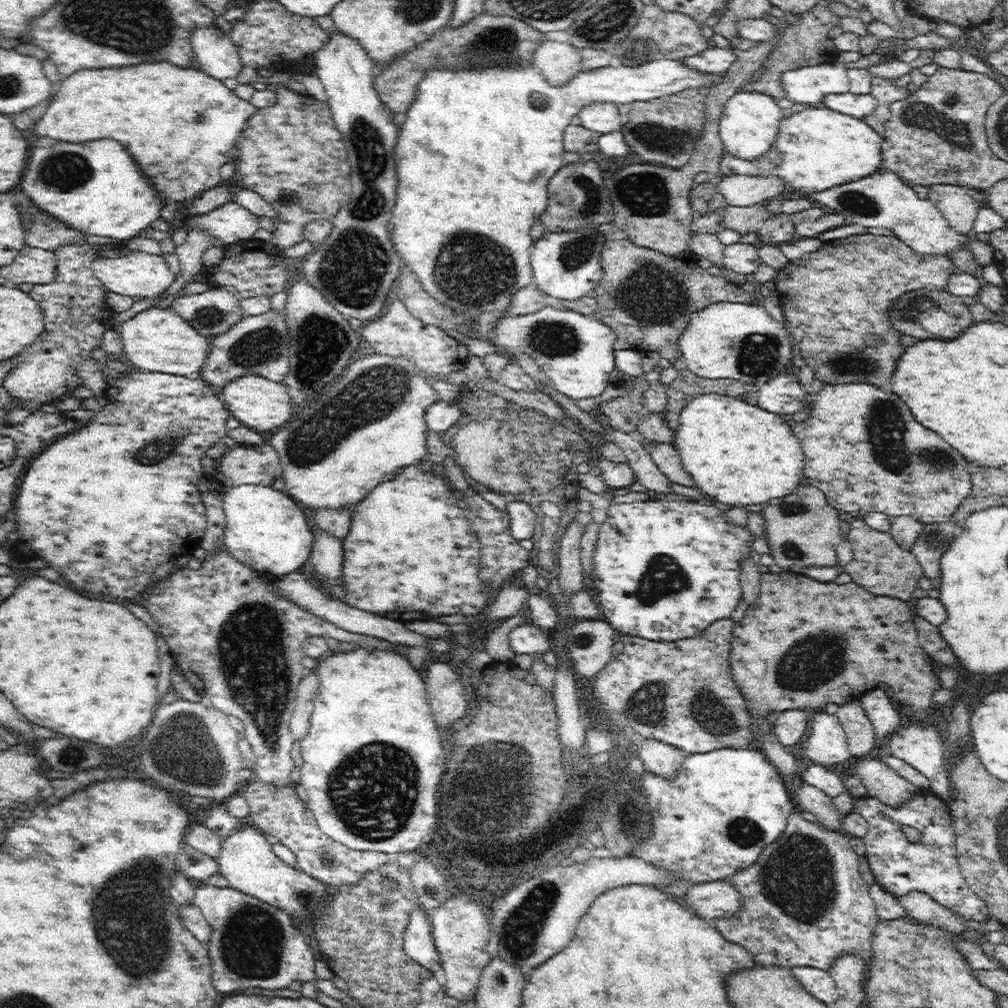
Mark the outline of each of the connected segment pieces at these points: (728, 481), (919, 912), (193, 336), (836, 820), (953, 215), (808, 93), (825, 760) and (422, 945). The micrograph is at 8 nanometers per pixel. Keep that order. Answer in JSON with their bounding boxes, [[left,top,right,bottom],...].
[[675,392,804,507],[897,891,966,936],[121,306,211,377],[796,782,842,830],[927,184,982,235],[782,62,849,104],[805,714,851,764],[402,906,441,973]]

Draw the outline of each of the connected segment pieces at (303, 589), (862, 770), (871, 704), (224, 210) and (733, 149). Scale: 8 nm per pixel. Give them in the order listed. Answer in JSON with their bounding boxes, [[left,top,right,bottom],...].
[[275,570,431,650],[856,757,918,806],[857,687,901,743],[186,200,260,245],[719,91,785,160]]

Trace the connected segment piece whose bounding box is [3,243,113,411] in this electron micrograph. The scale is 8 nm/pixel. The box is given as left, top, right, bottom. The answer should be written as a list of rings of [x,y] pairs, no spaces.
[[[84,243],[62,245],[54,250],[57,273],[48,284],[35,284],[29,295],[39,303],[44,317],[42,334],[26,347],[15,360],[15,365],[4,377],[4,388],[13,400],[23,403],[22,408],[40,410],[43,404],[67,396],[74,386],[82,385],[76,368],[93,350],[101,346],[103,334],[112,324],[113,311],[107,301],[109,291],[93,273],[96,258],[94,250],[109,248],[106,245]]]

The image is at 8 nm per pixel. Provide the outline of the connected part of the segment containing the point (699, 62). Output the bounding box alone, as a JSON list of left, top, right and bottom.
[683,48,736,75]

